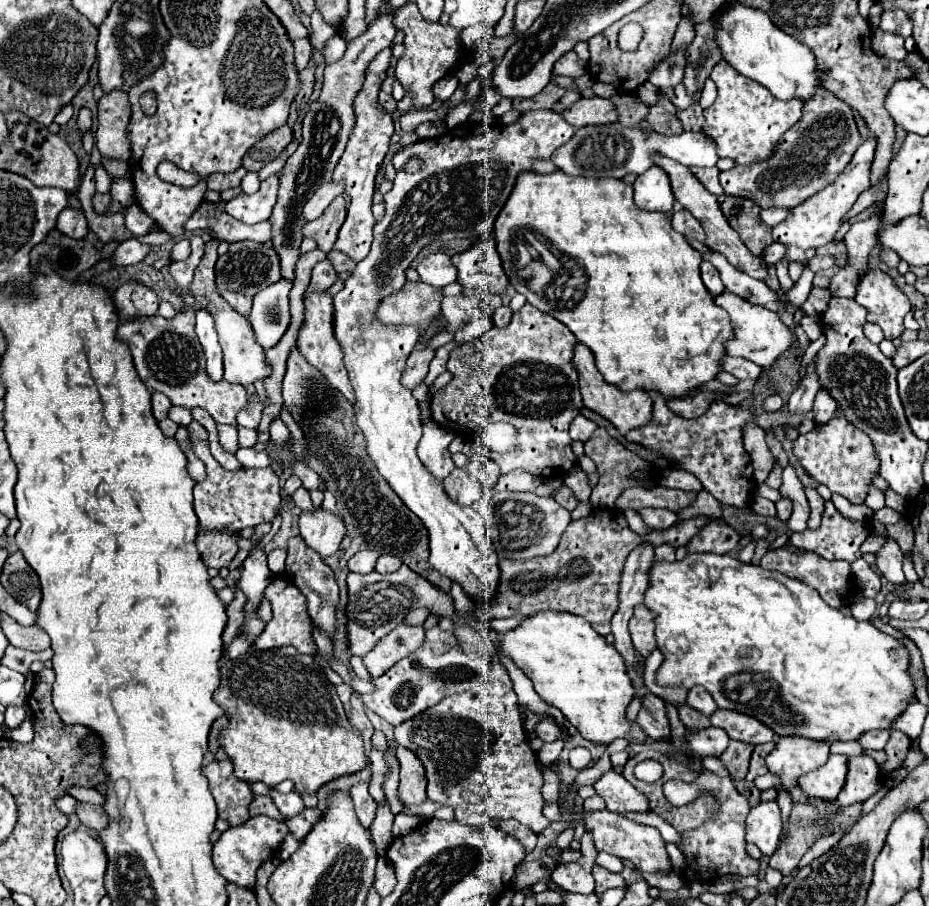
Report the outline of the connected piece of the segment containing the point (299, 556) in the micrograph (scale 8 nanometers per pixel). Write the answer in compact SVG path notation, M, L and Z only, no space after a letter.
M291 537L287 543L287 563L285 563L285 573L291 577L291 581L301 589L301 593L307 597L307 613L311 617L311 621L329 637L335 637L335 625L337 625L337 617L335 617L335 609L339 605L339 585L335 581L335 573L333 569L329 569L329 565L325 563L325 559L317 553L311 551L311 547L307 547L307 543L303 543L301 537Z

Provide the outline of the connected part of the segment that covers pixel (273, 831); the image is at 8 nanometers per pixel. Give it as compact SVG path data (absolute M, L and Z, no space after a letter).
M257 815L257 817L251 817L247 823L239 825L239 827L231 827L227 829L219 841L213 845L213 863L215 863L215 869L229 881L229 883L235 883L239 887L247 887L247 889L253 889L255 887L255 873L257 869L269 859L275 855L277 847L281 845L283 837L287 835L287 825L279 819L271 819L267 815Z

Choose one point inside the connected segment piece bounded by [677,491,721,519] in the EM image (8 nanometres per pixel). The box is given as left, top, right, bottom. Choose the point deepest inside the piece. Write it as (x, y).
(704, 505)

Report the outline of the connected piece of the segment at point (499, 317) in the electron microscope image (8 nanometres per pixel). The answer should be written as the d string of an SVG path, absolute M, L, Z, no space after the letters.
M499 307L499 309L495 309L495 313L493 313L495 327L499 327L499 329L507 327L507 323L511 321L511 315L513 315L513 311L511 311L509 307Z

